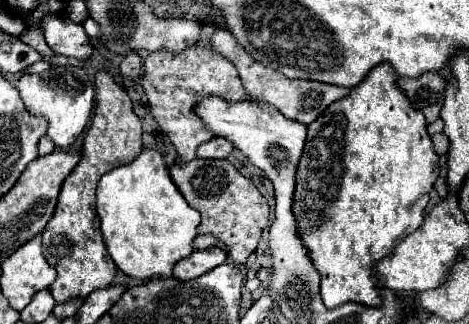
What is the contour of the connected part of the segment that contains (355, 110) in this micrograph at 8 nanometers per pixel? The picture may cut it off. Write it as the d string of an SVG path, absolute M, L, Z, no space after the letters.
M379 64L349 96L331 104L307 126L307 140L295 174L293 216L297 218L303 246L321 274L319 290L327 308L337 308L345 302L373 308L383 304L375 264L393 250L393 244L399 244L423 224L427 194L439 176L439 158L431 150L423 114L411 108L395 80L395 70L389 64Z

